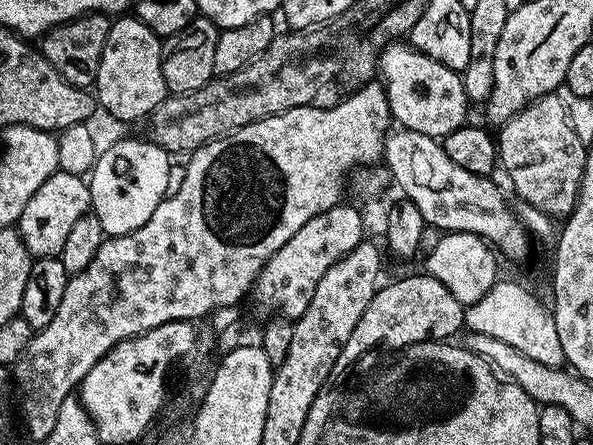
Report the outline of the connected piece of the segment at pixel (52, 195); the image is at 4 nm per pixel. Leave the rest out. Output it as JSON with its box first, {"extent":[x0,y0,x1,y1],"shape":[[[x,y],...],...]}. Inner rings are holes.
{"extent":[18,172,92,258],"shape":[[[56,172],[34,191],[34,199],[26,203],[26,211],[22,211],[18,222],[18,228],[28,250],[33,258],[59,257],[62,246],[66,244],[66,238],[78,223],[83,213],[89,212],[92,207],[92,196],[88,190],[88,181],[78,175]]]}

